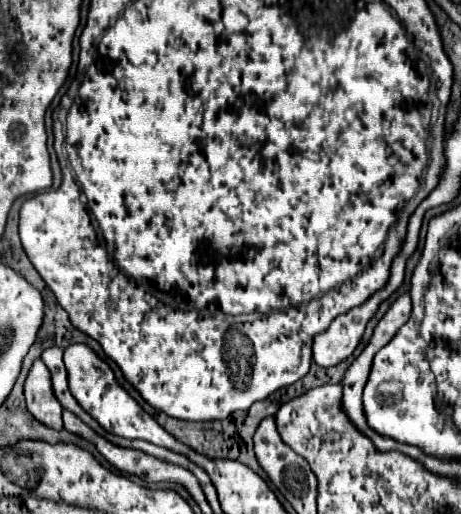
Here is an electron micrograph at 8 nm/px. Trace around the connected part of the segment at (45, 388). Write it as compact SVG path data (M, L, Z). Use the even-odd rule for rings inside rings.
M37 359L25 379L25 399L27 399L27 409L29 413L43 425L51 429L63 429L61 423L61 411L63 407L53 395L51 389L51 377L49 369L41 359Z

